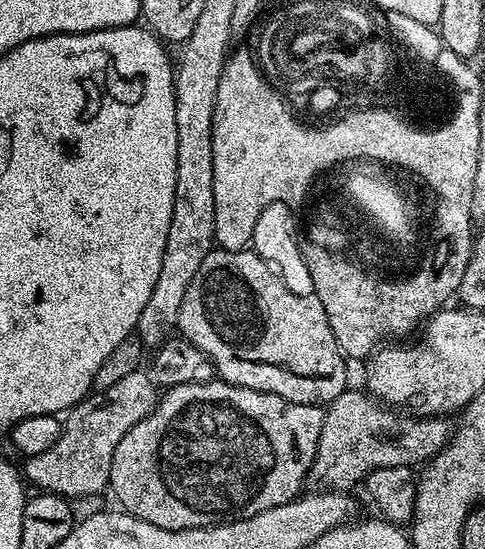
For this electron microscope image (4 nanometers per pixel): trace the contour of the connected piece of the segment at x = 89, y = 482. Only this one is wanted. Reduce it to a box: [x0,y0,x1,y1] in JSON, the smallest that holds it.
[23,368,157,500]

